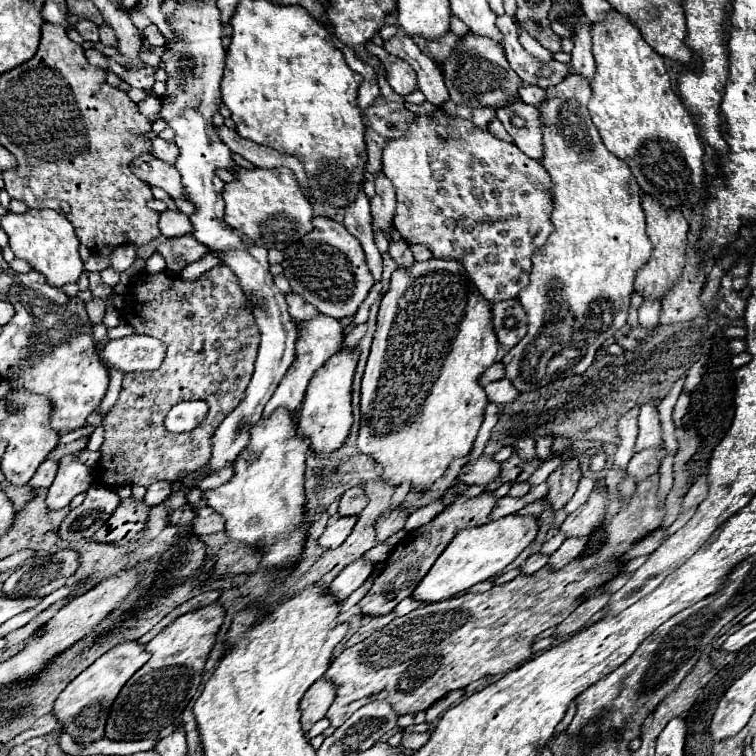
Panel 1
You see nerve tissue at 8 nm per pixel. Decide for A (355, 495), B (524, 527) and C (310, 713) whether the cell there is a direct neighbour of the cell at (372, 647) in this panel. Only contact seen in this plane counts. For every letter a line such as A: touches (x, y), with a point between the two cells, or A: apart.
A: apart
B: touches (446, 599)
C: touches (335, 693)

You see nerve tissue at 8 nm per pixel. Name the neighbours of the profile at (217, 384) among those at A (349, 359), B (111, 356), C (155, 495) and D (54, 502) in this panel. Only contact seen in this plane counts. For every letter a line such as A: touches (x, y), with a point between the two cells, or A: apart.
A: apart
B: touches (163, 358)
C: touches (160, 480)
D: touches (92, 476)

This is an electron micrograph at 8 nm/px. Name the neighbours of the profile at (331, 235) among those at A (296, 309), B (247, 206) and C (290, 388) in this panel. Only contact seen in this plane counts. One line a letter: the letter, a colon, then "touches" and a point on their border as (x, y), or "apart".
A: touches (305, 300)
B: touches (302, 237)
C: touches (330, 316)

